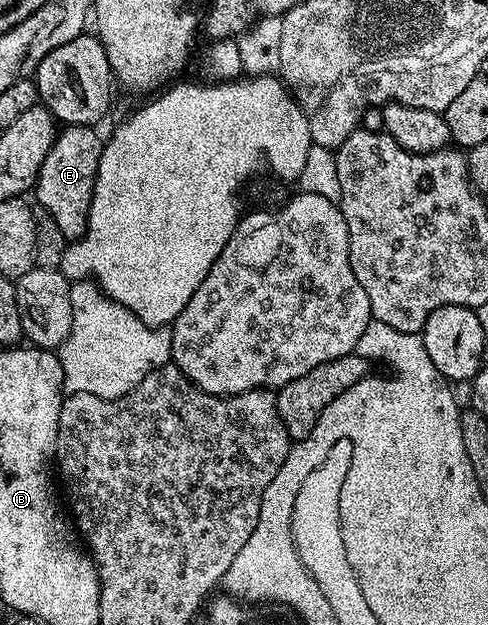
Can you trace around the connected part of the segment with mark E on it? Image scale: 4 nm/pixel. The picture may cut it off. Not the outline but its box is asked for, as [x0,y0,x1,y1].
[32,124,104,242]

